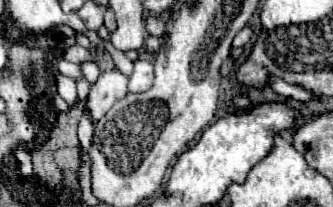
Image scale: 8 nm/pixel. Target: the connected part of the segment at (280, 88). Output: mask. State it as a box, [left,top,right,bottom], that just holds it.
[270,77,317,102]

